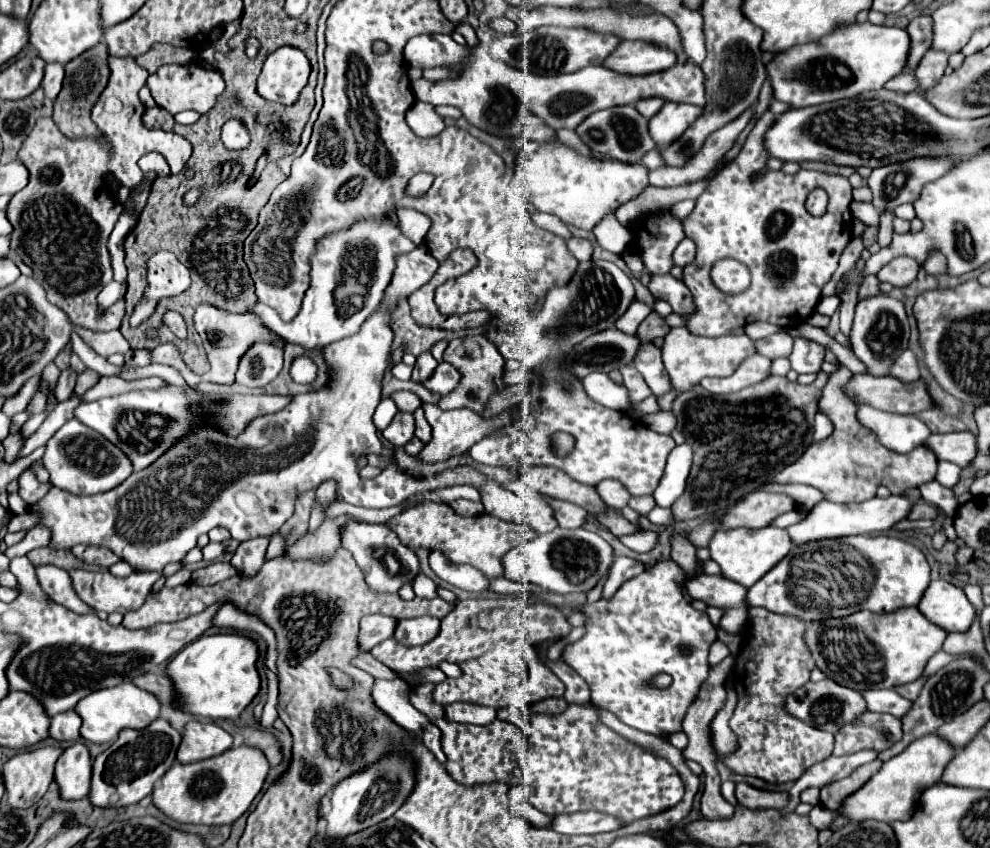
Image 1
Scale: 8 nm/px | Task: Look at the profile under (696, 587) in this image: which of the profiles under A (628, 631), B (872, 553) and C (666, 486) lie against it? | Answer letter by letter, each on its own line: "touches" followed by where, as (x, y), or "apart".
A: touches (683, 584)
B: touches (745, 598)
C: apart

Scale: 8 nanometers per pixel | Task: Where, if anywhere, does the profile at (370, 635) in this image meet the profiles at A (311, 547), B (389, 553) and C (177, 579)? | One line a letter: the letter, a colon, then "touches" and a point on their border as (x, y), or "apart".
A: apart
B: apart
C: apart

